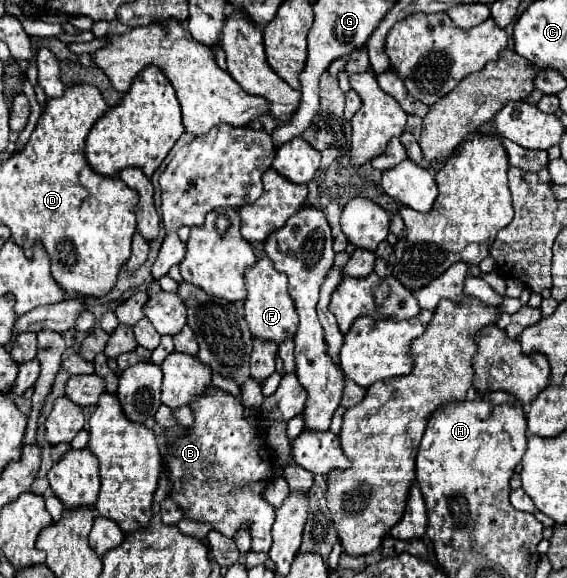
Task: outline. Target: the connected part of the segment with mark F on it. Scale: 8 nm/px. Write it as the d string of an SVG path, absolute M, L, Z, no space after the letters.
M262 253L258 257L258 261L252 267L248 267L246 289L248 289L248 297L246 297L246 303L244 303L244 317L250 325L252 335L258 337L258 339L276 341L276 343L282 343L284 339L294 337L296 325L298 325L298 315L296 315L296 309L294 309L292 297L288 295L286 275L272 267L272 261L268 259L266 253Z

